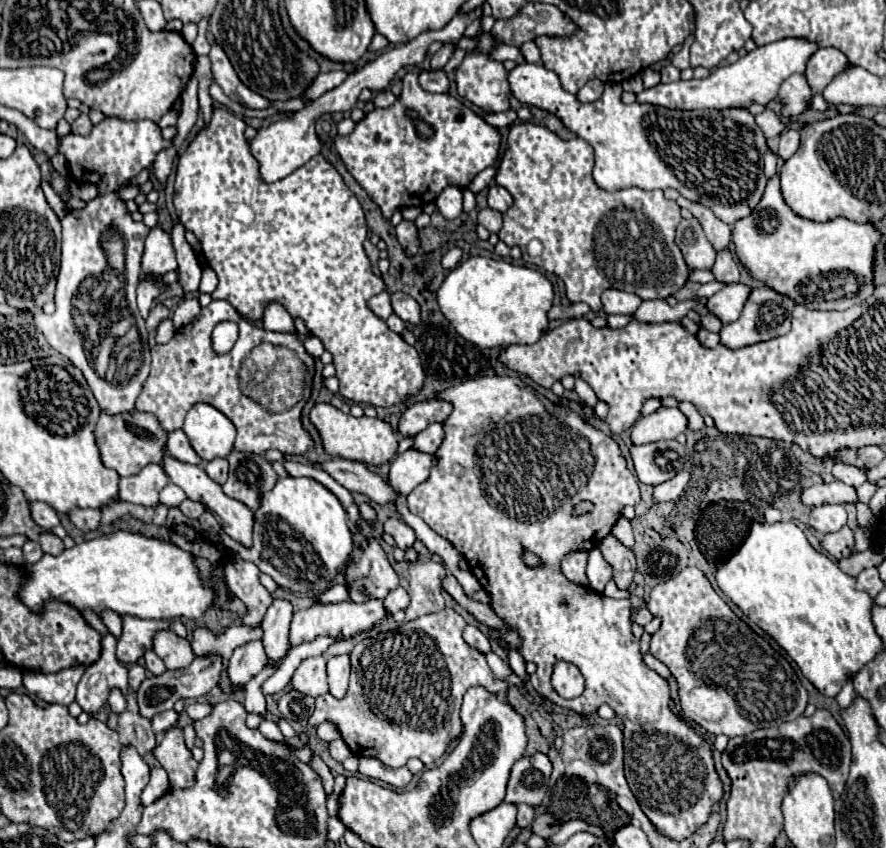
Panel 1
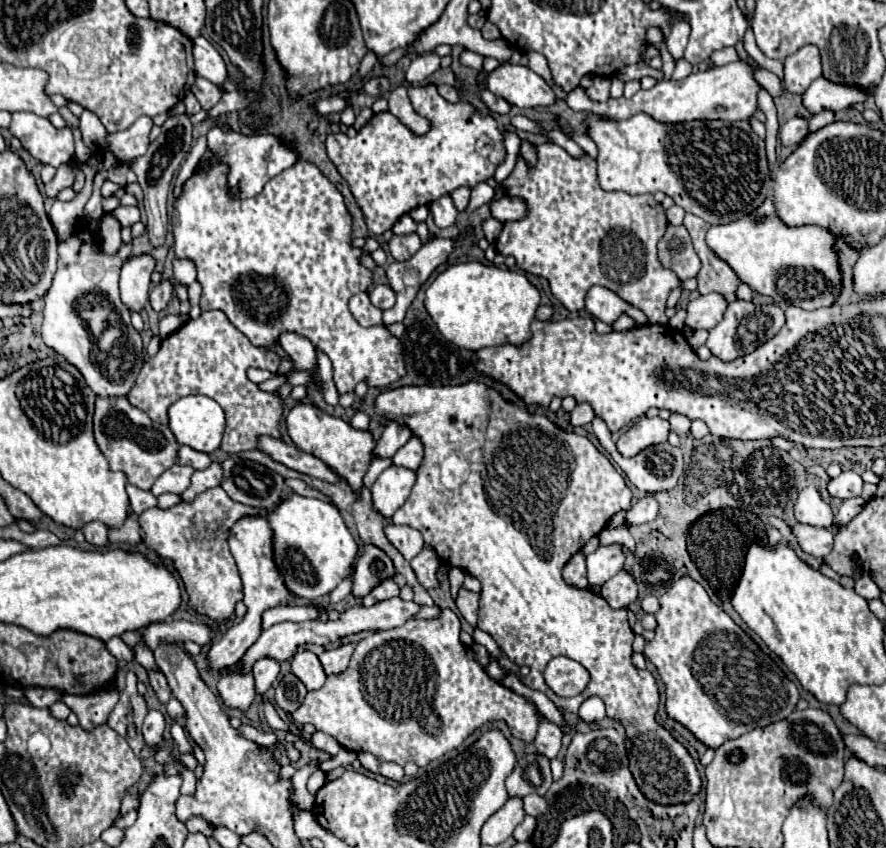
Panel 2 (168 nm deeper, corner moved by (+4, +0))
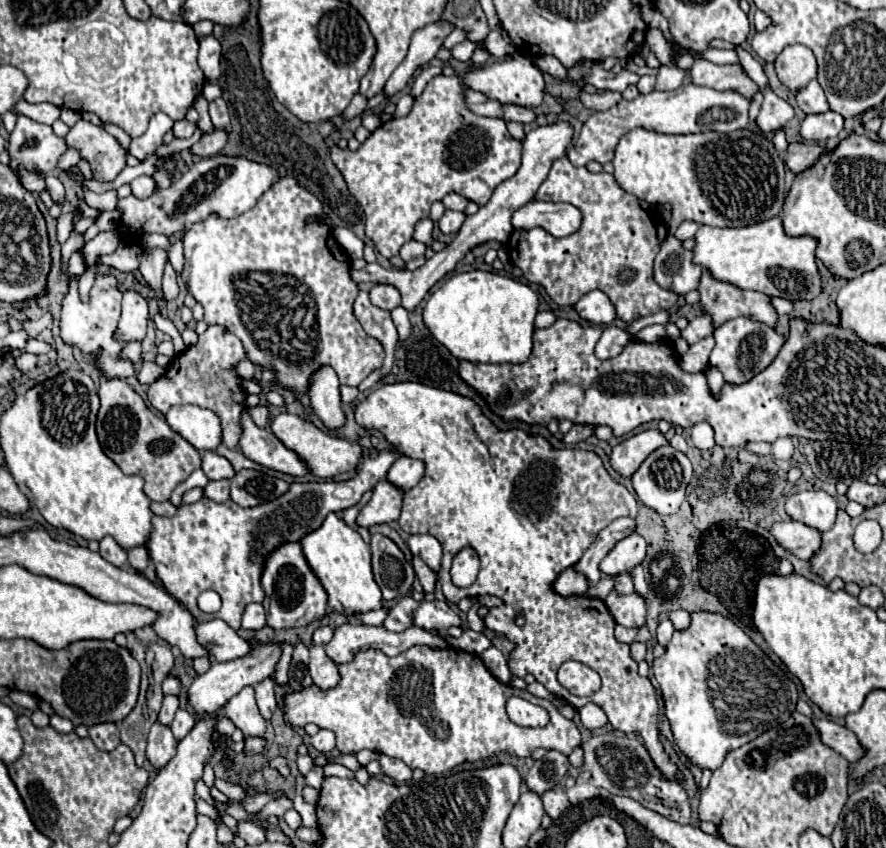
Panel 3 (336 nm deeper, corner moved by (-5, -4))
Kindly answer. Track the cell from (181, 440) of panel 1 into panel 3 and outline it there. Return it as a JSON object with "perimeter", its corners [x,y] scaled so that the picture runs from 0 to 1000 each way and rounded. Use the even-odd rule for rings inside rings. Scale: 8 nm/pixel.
{"perimeter":[[[230,533],[228,535],[228,554],[235,561],[235,566],[253,566],[253,564],[260,566],[266,559],[262,547],[244,533]]]}

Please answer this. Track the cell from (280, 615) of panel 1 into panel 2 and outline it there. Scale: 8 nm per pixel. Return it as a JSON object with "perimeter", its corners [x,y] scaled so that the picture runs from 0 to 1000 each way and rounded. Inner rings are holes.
{"perimeter":[[[292,776],[288,781],[286,797],[288,797],[288,811],[292,818],[299,818],[306,811],[315,790],[317,790],[317,783],[308,781],[308,776]]]}

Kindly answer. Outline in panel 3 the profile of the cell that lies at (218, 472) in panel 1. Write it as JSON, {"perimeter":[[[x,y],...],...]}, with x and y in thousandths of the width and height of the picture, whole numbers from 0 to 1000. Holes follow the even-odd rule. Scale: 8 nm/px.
{"perimeter":[[[257,566],[235,568],[230,583],[233,583],[233,587],[237,587],[242,592],[255,592],[260,587],[260,568]]]}

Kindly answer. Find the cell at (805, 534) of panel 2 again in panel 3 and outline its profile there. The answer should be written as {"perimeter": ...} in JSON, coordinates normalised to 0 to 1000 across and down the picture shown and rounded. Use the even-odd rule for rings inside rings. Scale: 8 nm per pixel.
{"perimeter":[[[876,616],[869,623],[869,630],[903,660],[912,660],[926,646],[926,627],[905,616]]]}

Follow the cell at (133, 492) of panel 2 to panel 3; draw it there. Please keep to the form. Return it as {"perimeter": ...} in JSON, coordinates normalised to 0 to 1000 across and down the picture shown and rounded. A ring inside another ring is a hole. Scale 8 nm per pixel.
{"perimeter":[[[172,592],[172,604],[178,608],[196,608],[199,601],[201,599],[194,592]]]}

